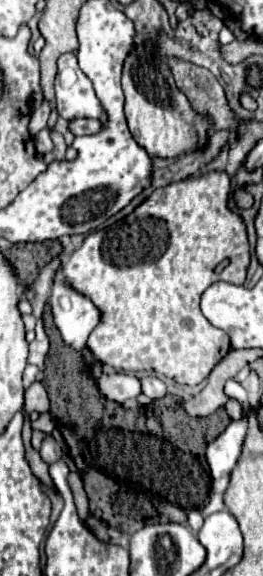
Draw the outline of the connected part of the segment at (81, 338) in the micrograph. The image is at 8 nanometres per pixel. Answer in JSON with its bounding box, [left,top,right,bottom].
[50,281,100,351]

